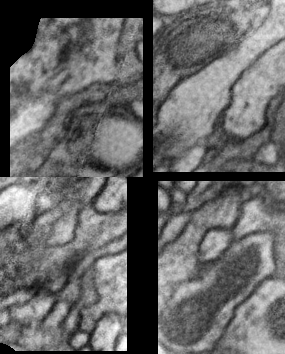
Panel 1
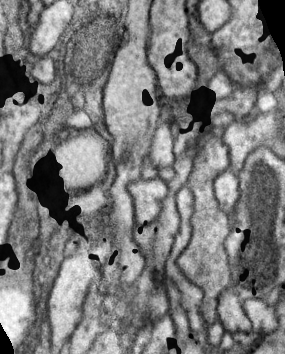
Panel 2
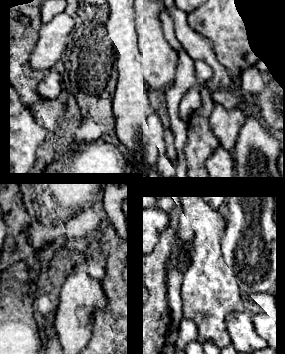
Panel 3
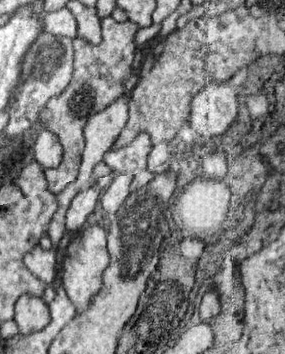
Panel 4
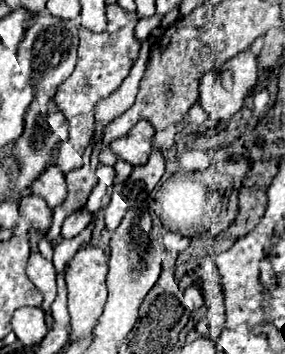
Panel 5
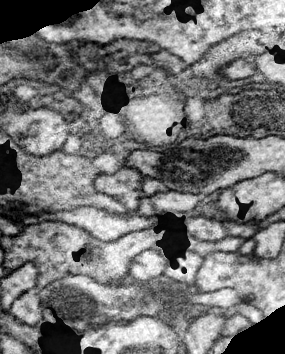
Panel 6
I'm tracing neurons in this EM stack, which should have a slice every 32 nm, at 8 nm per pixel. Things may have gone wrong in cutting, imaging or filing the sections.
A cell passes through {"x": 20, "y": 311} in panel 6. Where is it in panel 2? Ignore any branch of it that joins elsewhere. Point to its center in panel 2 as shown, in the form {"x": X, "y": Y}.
{"x": 262, "y": 319}

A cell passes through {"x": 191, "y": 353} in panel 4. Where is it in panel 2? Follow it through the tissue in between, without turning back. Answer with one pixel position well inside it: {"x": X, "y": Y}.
{"x": 54, "y": 16}

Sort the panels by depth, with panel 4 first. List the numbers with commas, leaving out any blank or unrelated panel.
4, 6, 5, 3, 1, 2

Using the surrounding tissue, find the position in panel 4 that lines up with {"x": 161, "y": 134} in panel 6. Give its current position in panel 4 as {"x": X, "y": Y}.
{"x": 185, "y": 208}

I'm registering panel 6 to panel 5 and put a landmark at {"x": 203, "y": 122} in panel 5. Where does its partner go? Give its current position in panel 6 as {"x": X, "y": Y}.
{"x": 73, "y": 133}

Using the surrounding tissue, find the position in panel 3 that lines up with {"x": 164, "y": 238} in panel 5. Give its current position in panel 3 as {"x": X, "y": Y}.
{"x": 100, "y": 130}

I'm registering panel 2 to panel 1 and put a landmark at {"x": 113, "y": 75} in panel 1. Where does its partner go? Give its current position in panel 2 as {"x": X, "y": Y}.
{"x": 34, "y": 113}

